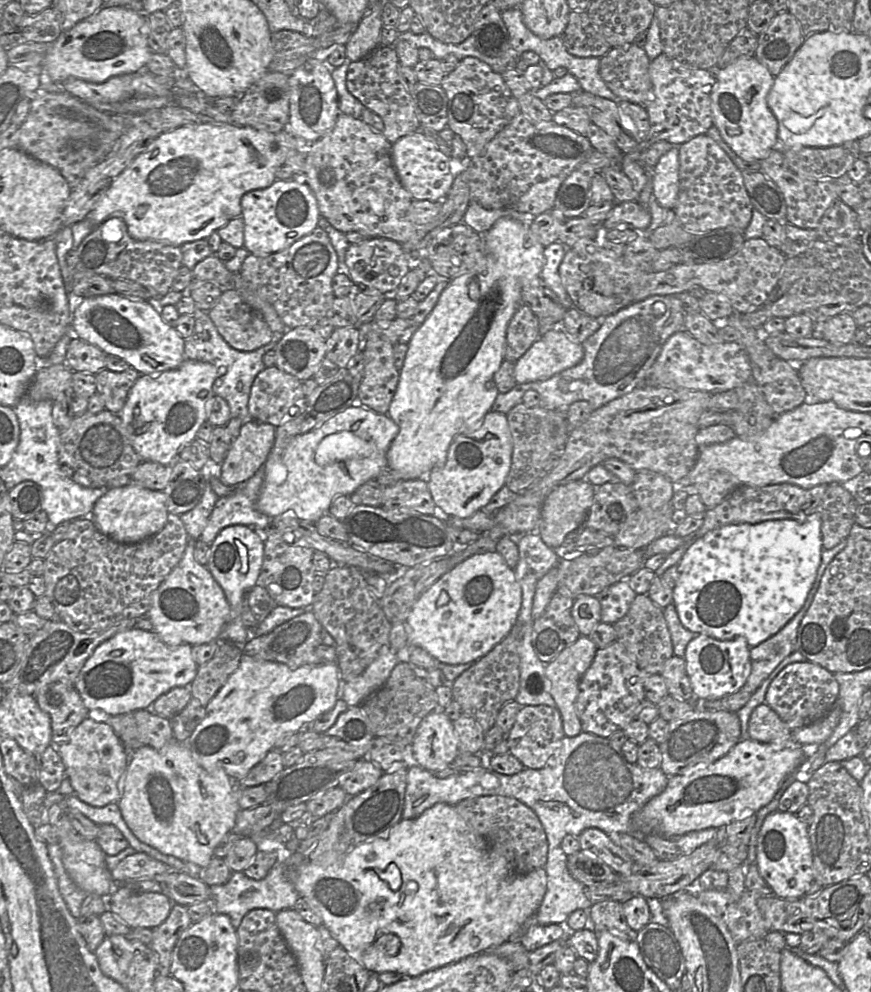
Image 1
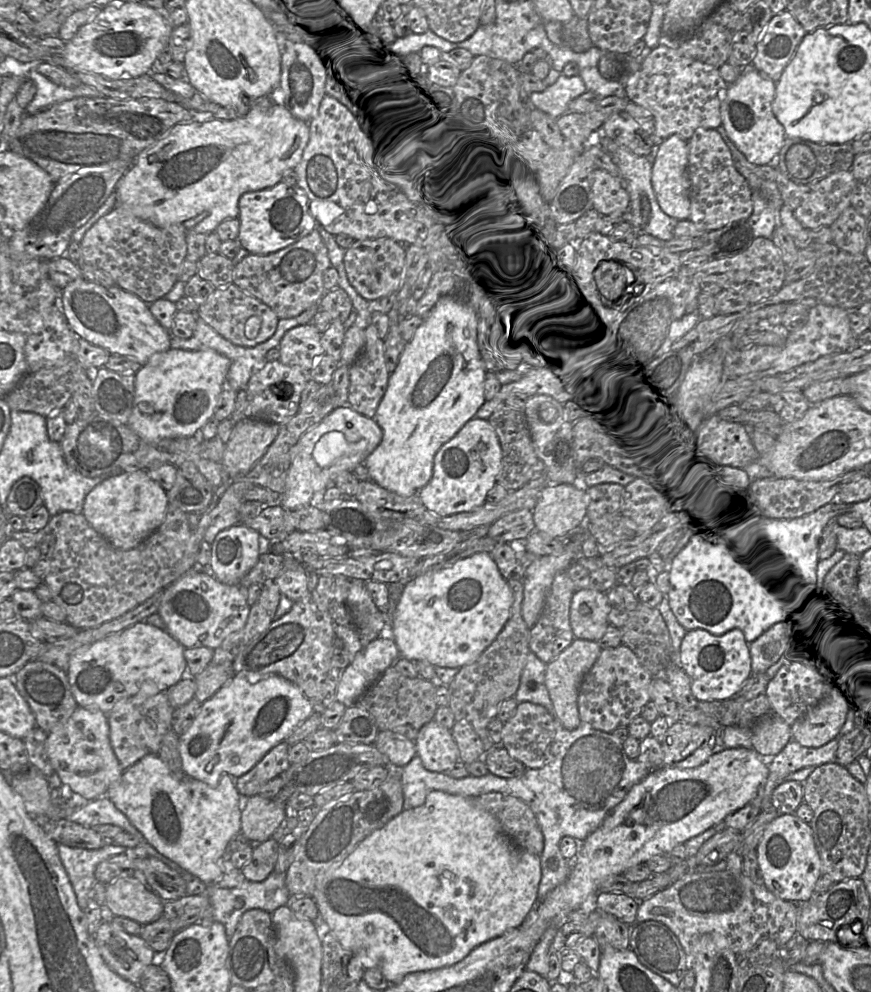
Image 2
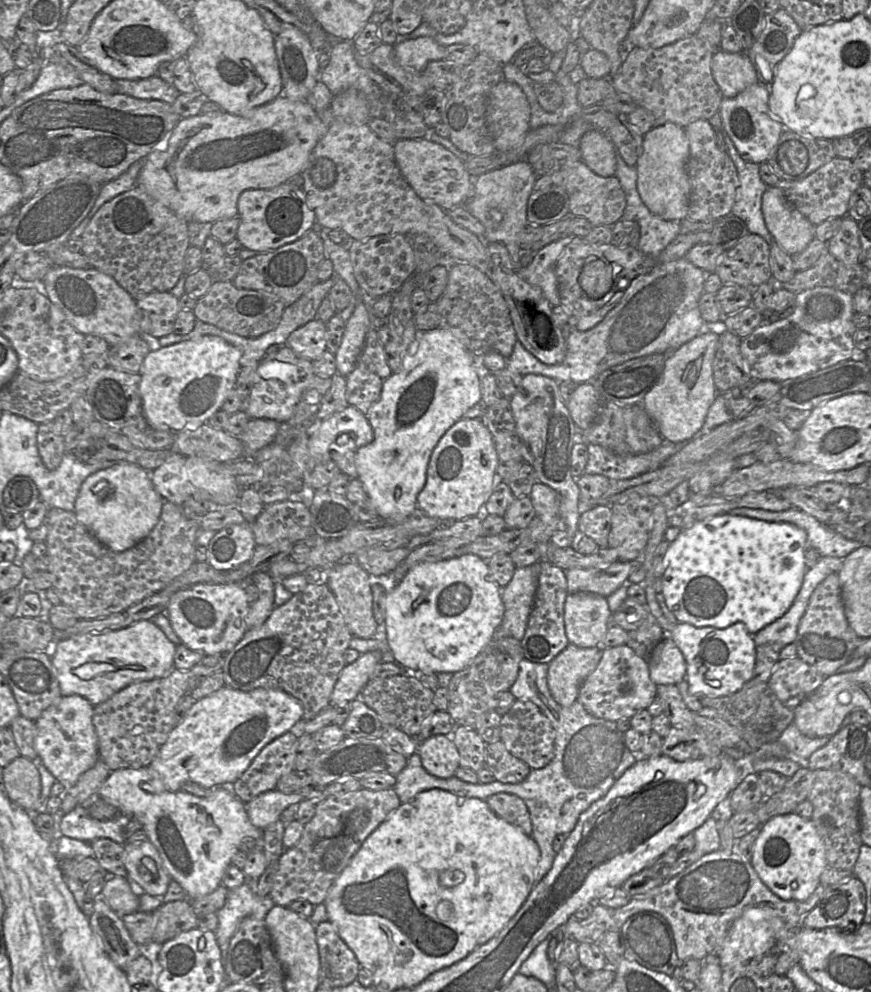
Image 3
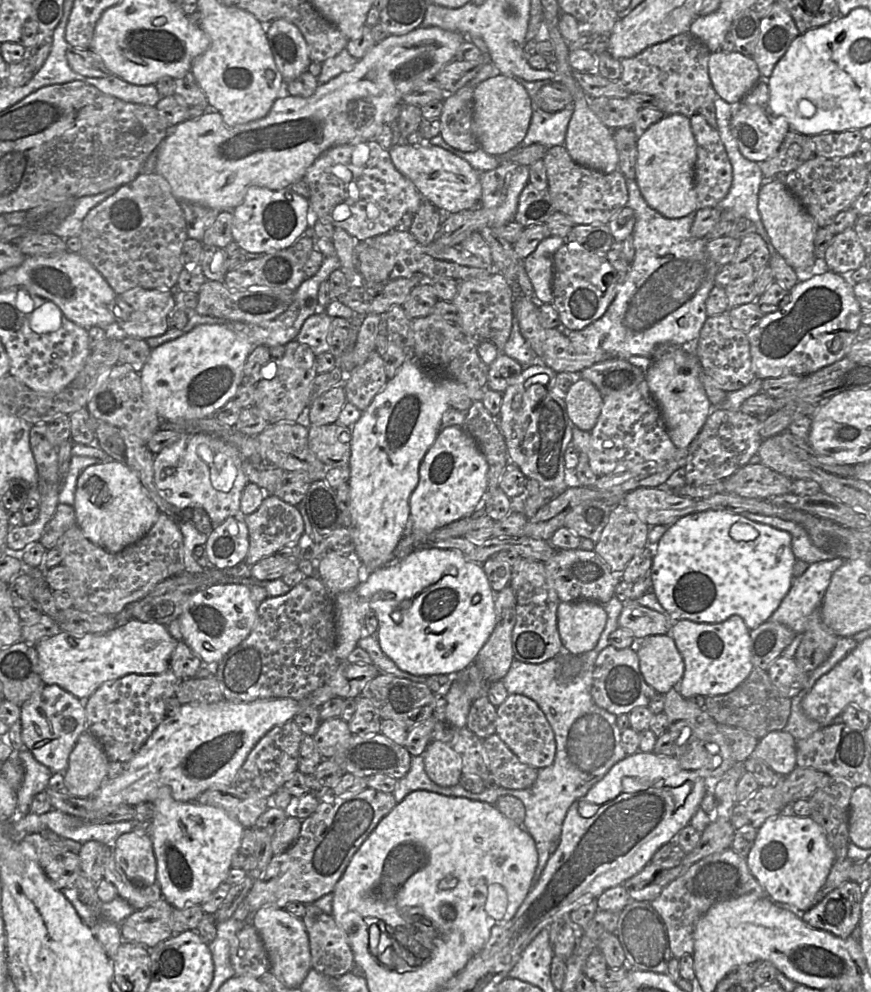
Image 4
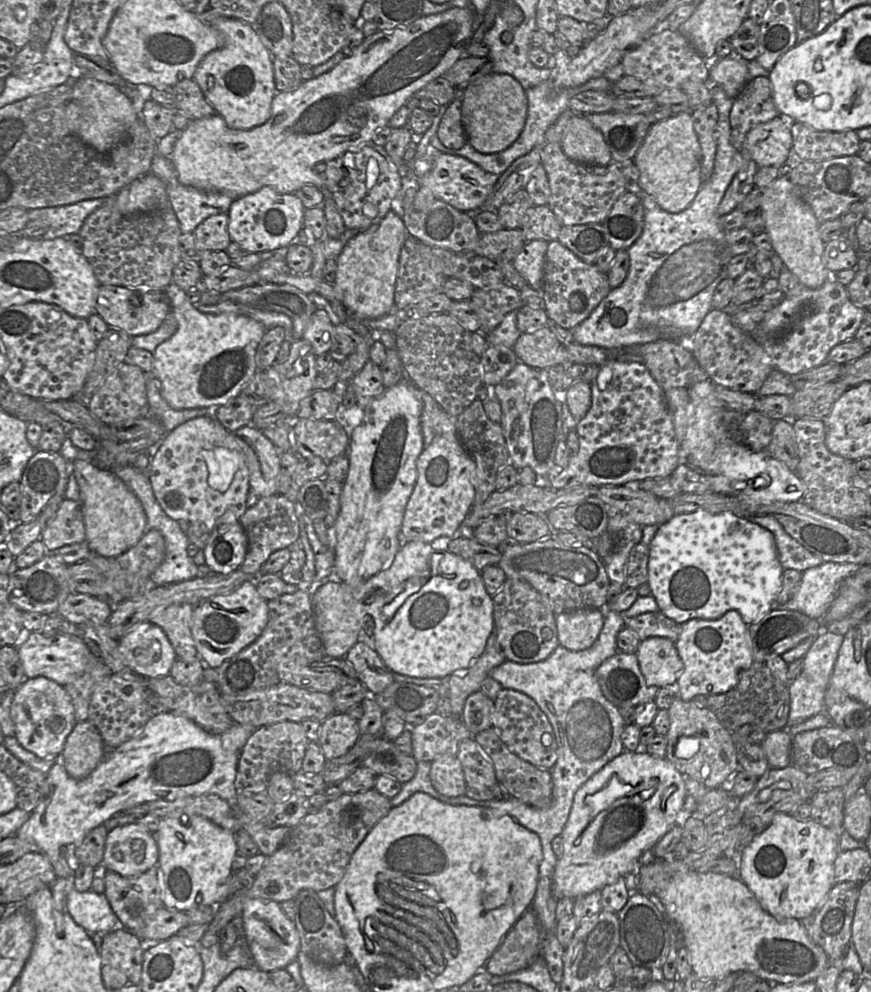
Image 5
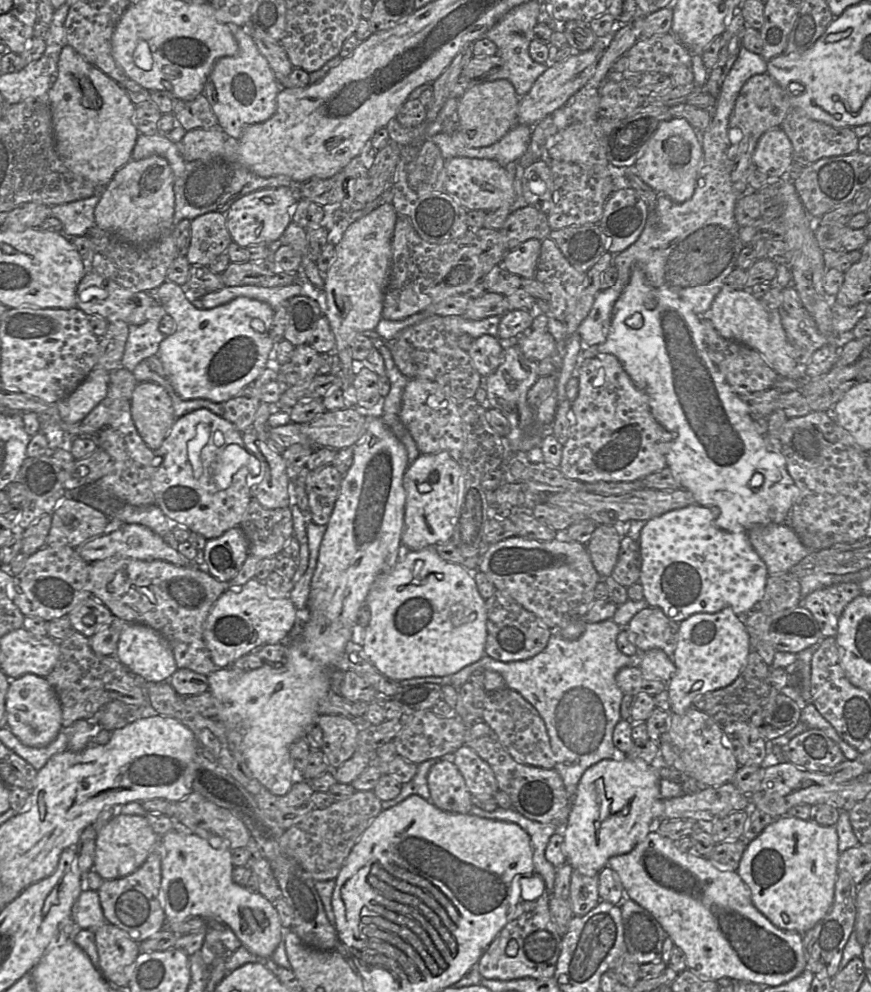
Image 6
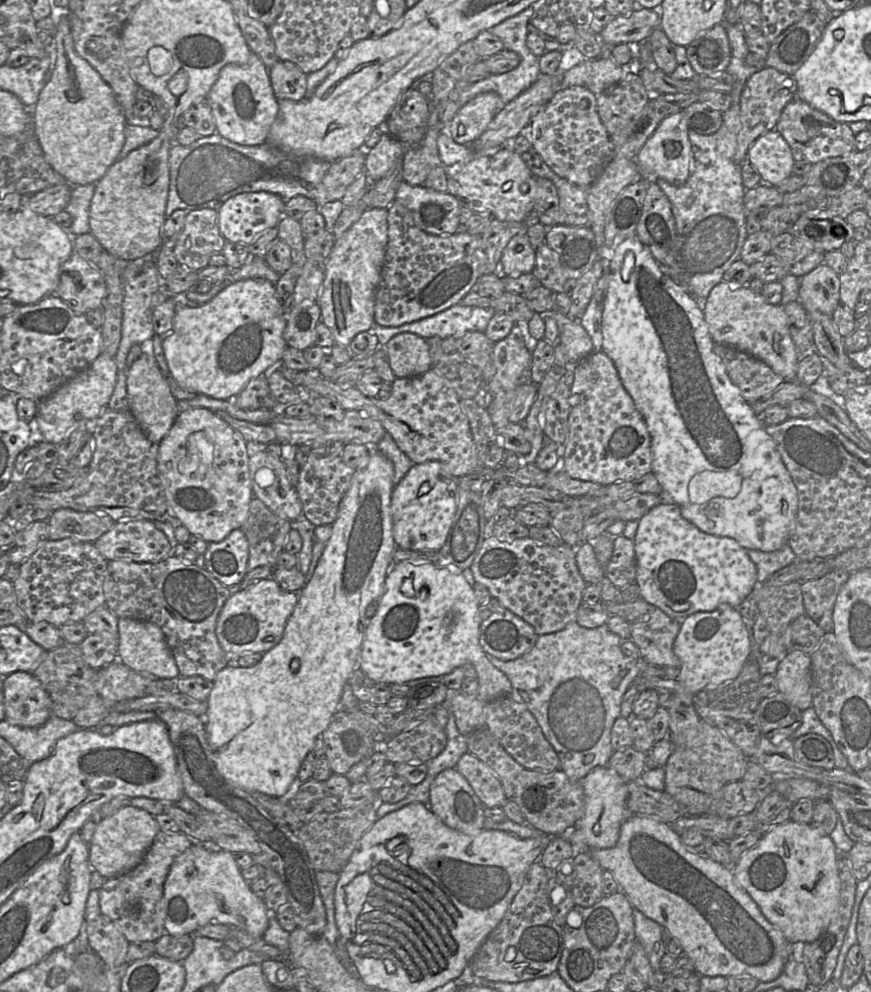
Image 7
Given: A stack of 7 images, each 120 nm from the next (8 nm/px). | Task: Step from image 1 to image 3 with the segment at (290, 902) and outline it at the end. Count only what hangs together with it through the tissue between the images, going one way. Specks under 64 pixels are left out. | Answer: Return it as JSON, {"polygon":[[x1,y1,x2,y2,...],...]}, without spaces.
{"polygon":[[247,880,237,888,228,889,226,902,217,911,218,927,215,931,224,968,230,941,242,920,252,915,257,919,264,919,273,906,275,903,270,896,257,895]]}

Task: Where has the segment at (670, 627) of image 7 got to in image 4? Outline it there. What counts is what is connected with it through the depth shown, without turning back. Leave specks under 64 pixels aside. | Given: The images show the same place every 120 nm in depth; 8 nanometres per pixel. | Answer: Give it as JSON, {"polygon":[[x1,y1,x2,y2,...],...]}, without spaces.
{"polygon":[[631,599,622,603,623,610,618,619,619,627,629,631,635,639,669,633,672,620,668,615,642,606]]}

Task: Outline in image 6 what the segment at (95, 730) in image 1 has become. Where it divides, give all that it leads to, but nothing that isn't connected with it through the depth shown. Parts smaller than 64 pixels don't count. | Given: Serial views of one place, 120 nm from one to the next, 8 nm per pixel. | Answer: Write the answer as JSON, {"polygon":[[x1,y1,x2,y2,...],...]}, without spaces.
{"polygon":[[32,673,11,679,6,694,7,727,25,745,44,747,51,743,62,725,62,707,54,688,45,677]]}

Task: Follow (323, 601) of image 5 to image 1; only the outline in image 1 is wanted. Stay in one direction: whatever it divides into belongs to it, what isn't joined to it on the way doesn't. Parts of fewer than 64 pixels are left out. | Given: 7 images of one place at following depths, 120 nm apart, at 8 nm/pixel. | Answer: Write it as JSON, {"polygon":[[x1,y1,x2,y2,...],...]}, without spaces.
{"polygon":[[496,550,474,555,442,575,417,599,405,622,407,645,423,648,441,663,475,662,508,635,521,605,521,586,504,558]]}

